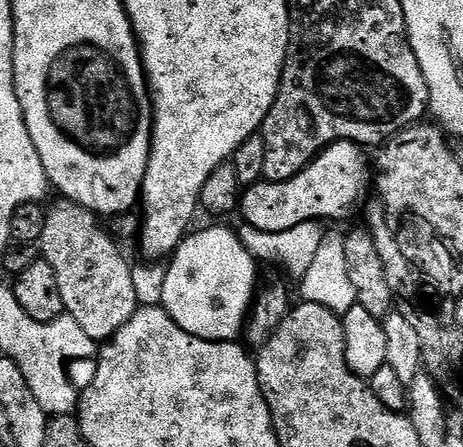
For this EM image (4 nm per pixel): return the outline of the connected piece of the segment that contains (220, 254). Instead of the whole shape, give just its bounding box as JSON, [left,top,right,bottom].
[161,228,258,341]

